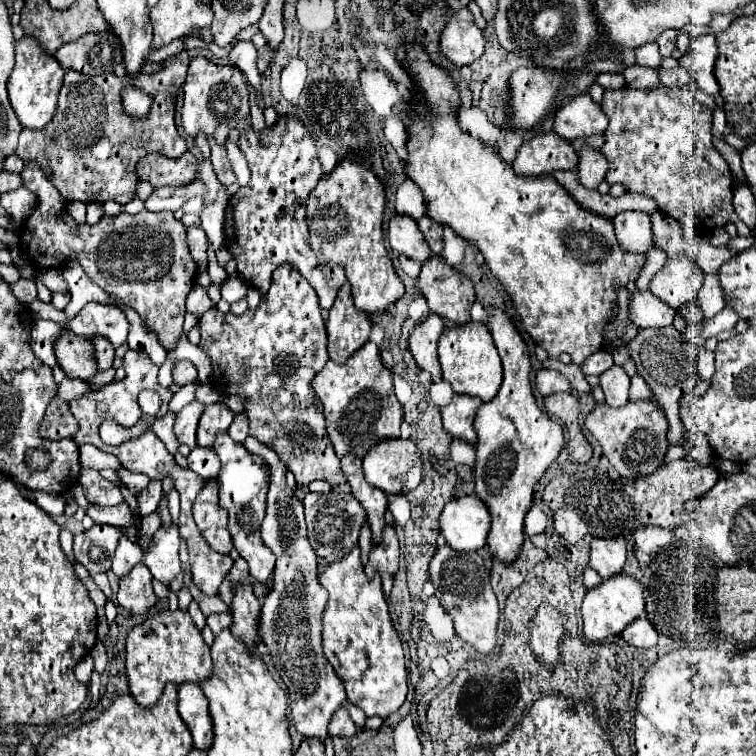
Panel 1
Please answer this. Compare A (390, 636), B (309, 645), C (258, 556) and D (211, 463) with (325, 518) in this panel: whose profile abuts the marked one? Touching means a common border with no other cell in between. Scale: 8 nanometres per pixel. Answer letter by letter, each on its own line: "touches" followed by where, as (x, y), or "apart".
A: touches (340, 559)
B: touches (307, 536)
C: apart
D: apart

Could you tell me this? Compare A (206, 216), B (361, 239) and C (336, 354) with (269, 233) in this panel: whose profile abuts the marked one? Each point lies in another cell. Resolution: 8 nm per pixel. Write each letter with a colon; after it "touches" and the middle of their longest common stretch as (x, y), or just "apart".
A: touches (224, 221)
B: touches (308, 235)
C: touches (336, 296)

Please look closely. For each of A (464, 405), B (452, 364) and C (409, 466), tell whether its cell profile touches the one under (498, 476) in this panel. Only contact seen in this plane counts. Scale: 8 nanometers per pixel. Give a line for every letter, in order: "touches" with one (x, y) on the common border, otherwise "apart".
A: touches (474, 425)
B: touches (499, 361)
C: apart

